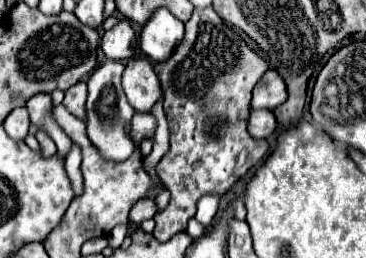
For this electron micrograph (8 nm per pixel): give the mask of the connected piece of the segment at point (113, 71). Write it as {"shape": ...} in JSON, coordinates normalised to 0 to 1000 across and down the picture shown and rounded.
{"shape":[[[295,233],[290,248],[268,256],[251,295],[240,302],[240,388],[235,388],[235,488],[240,488],[240,535],[251,543],[251,558],[273,581],[273,597],[290,620],[311,620],[311,628],[333,628],[344,620],[361,581],[366,558],[355,543],[355,465],[366,450],[366,419],[350,403],[333,326],[333,240],[317,233]]]}

